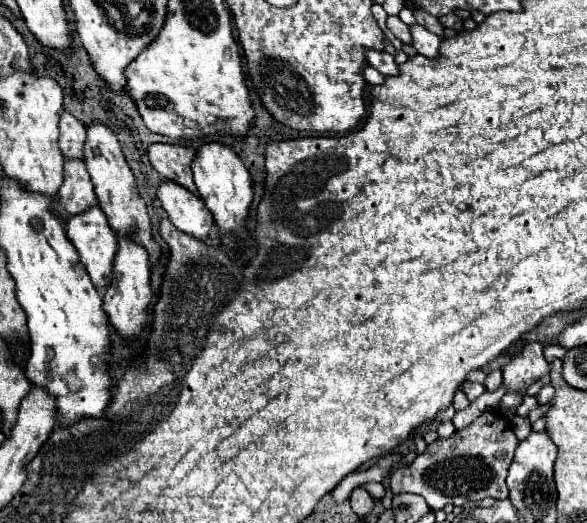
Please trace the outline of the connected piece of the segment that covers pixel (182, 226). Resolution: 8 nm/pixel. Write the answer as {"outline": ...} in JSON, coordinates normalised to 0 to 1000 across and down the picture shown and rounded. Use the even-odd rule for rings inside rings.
{"outline":[[[288,344],[274,348],[274,356],[267,359],[267,375],[281,405],[288,409],[288,421],[305,444],[322,447],[342,463],[353,459],[363,432],[363,413],[342,379]]]}

